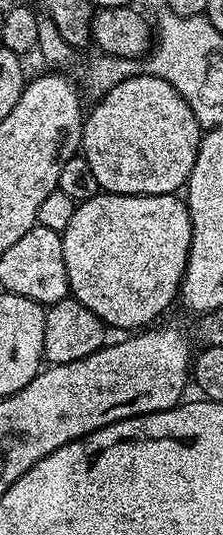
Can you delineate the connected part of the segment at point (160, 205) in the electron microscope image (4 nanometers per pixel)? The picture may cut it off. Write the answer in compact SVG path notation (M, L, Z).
M99 192L98 196L75 204L72 220L62 235L62 246L64 247L64 267L68 271L68 283L70 284L70 293L74 300L80 302L92 315L101 319L103 325L114 329L130 329L126 331L138 331L143 327L150 327L155 324L154 321L166 308L169 307L180 293L182 284L182 272L186 269L186 260L190 250L190 240L192 239L192 223L190 222L190 213L186 210L185 200L181 196L169 193L159 197L137 197L136 195L120 195L119 193Z

